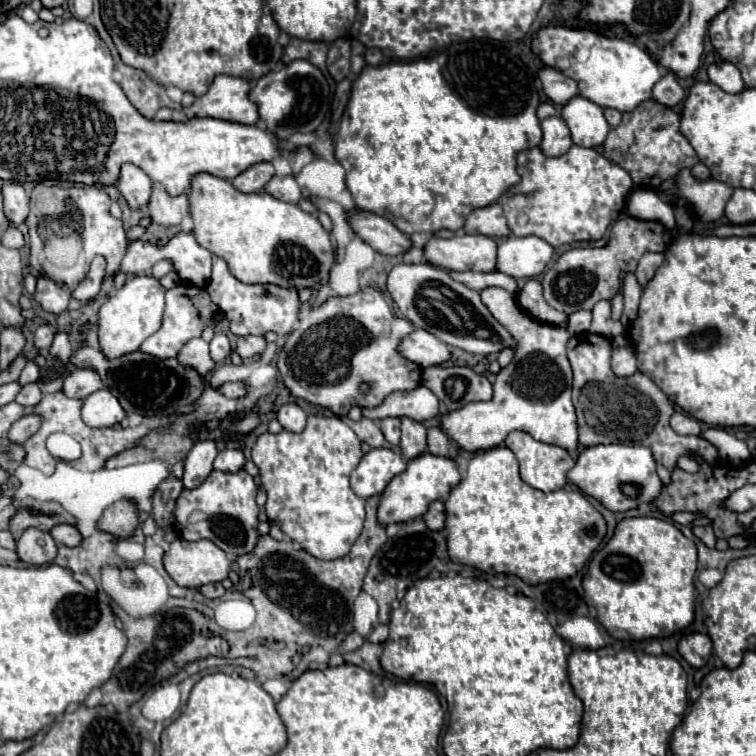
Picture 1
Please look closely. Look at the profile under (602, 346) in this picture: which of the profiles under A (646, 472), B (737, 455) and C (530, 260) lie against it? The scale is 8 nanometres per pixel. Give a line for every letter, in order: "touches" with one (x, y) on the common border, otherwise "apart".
A: touches (626, 444)
B: touches (713, 445)
C: apart

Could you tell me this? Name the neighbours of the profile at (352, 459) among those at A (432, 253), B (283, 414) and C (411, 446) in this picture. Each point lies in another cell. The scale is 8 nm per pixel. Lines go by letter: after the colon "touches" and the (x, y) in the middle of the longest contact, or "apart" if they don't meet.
A: apart
B: touches (297, 432)
C: apart

